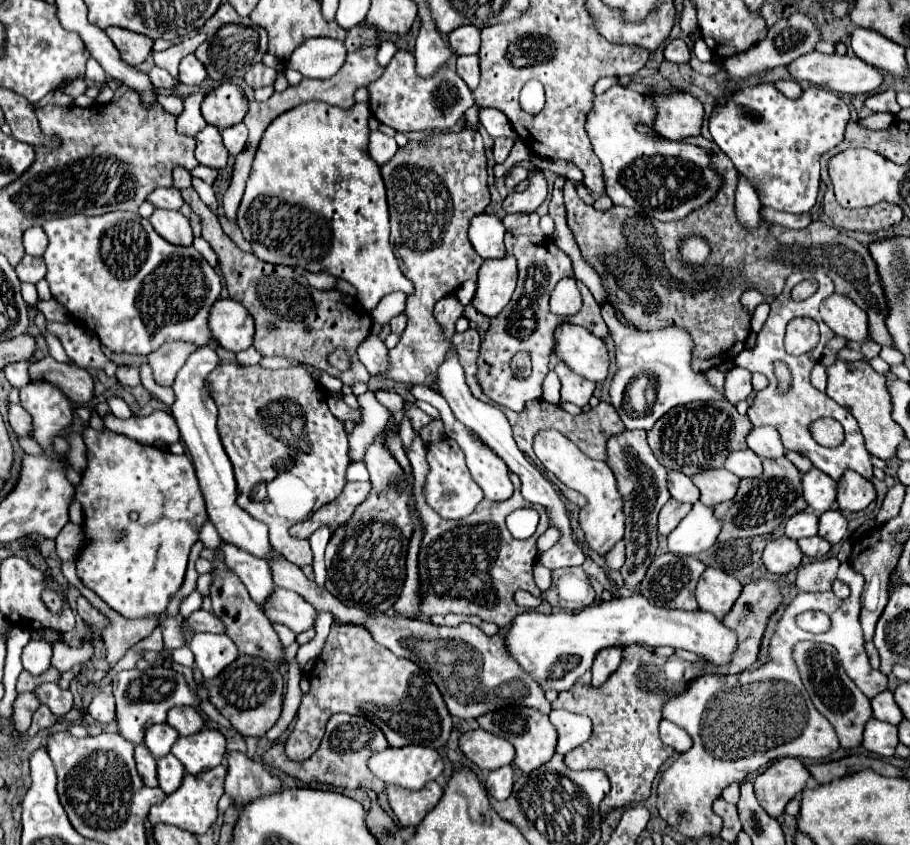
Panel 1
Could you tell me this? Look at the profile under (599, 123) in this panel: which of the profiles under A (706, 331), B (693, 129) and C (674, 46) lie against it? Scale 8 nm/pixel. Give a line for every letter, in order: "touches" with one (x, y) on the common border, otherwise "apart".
A: touches (697, 207)
B: touches (654, 123)
C: apart

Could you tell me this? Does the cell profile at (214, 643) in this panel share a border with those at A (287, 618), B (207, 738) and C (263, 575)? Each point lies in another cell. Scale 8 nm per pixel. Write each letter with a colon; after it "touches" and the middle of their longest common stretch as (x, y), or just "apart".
A: apart
B: apart
C: apart

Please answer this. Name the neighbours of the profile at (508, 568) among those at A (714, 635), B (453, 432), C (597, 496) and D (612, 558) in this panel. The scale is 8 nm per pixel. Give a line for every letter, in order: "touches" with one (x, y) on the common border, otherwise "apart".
A: touches (516, 616)
B: touches (506, 498)
C: apart
D: apart

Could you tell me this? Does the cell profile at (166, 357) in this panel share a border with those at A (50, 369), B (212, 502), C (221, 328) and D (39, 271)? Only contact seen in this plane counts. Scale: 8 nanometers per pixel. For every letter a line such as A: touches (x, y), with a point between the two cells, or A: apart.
A: apart
B: touches (181, 368)
C: apart
D: apart

